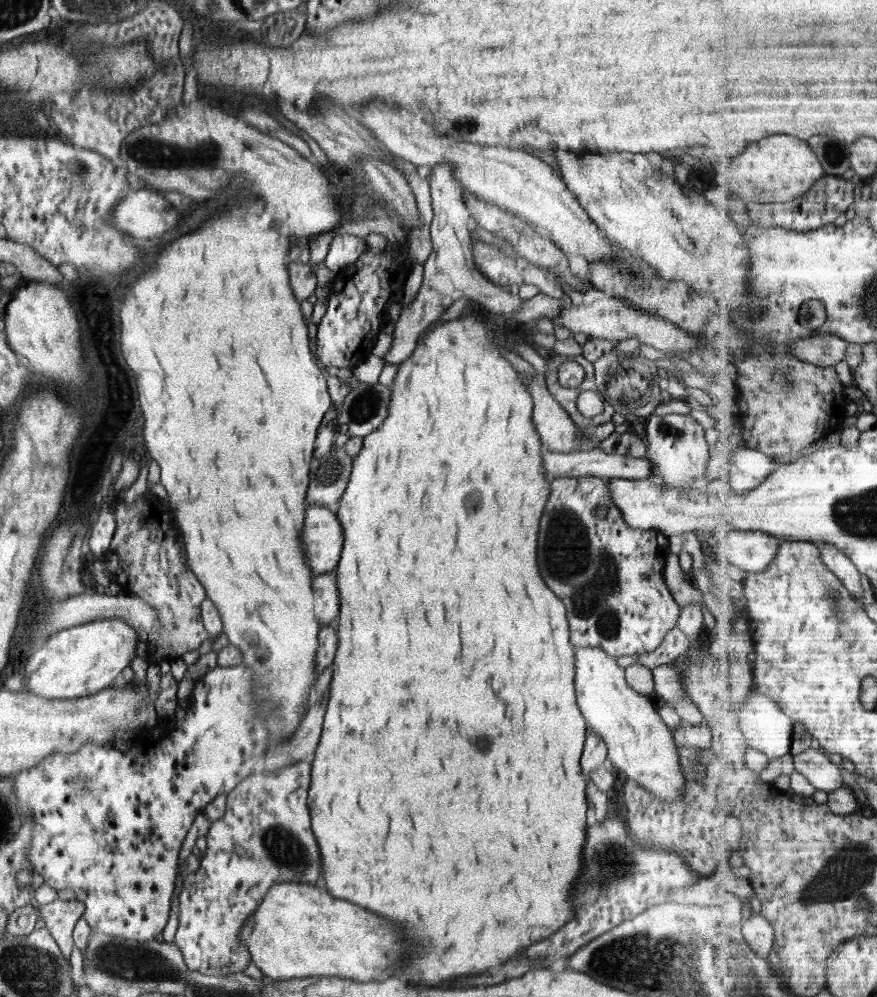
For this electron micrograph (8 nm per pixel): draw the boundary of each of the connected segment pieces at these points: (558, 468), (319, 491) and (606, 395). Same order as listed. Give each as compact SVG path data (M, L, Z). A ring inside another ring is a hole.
M600 448L581 449L570 451L569 453L544 452L545 475L549 481L558 477L598 477L604 478L624 478L626 480L646 479L652 472L652 465L648 458L632 458L616 454L606 454Z
M335 447L328 456L322 458L320 470L318 460L312 461L310 468L310 506L320 505L335 509L344 494L351 468L353 457L342 448Z
M612 350L610 353L604 353L593 363L597 390L602 393L604 400L612 405L616 413L620 413L630 420L647 419L662 402L660 401L661 387L659 386L658 365L639 354L620 351L622 353L618 356L613 354Z

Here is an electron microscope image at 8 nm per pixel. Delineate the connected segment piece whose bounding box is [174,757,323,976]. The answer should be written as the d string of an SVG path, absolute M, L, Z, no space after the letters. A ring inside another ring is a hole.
M264 757L255 766L253 773L227 794L225 814L210 827L206 836L208 846L201 855L200 866L195 872L183 877L183 887L178 894L180 910L174 944L182 952L186 966L203 975L242 973L250 964L248 947L241 941L239 934L247 918L255 913L257 906L265 899L267 890L275 882L301 882L316 886L316 882L323 878L320 850L316 846L307 808L311 762L298 761L273 772L267 772L262 762Z

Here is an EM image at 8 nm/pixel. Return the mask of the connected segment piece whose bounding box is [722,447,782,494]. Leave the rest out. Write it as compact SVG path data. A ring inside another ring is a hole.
M752 447L739 448L735 453L730 466L722 469L730 477L734 490L740 494L758 489L782 467L778 460Z

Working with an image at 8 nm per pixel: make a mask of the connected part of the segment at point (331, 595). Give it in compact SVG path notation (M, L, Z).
M335 569L328 574L319 574L312 579L315 594L314 610L319 626L336 622L339 615L340 597L335 579Z

